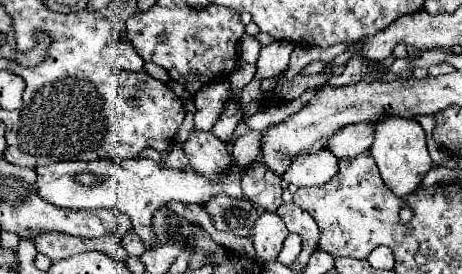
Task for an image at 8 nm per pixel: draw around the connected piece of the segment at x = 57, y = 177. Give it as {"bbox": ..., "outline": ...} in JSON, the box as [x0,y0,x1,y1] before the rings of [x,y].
{"bbox":[36,158,246,250],"outline":[[[132,158],[120,162],[96,160],[96,162],[56,162],[50,166],[36,168],[36,190],[38,196],[58,208],[66,210],[96,210],[96,208],[118,208],[126,212],[134,224],[134,232],[142,238],[146,250],[152,249],[156,236],[152,230],[152,214],[166,206],[170,200],[178,200],[184,204],[204,204],[214,194],[226,194],[232,198],[243,197],[240,180],[246,170],[240,166],[232,166],[218,184],[210,184],[204,176],[194,170],[178,170],[178,168],[162,168],[162,162],[154,162],[152,158]]]}

